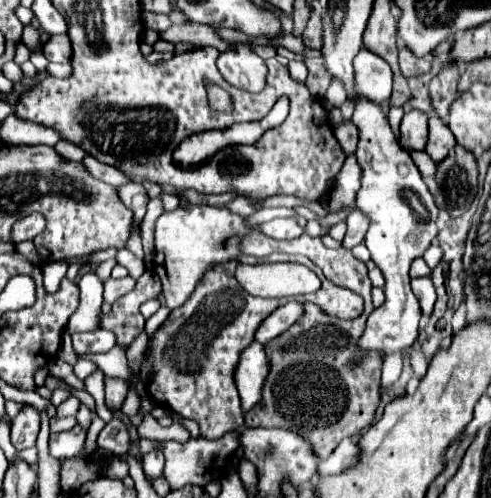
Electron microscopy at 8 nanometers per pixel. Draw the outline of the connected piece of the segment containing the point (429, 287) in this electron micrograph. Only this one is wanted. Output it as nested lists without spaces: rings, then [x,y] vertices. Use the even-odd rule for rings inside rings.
[[[430,277],[412,279],[412,291],[414,291],[414,295],[420,301],[422,313],[430,315],[432,313],[432,307],[434,307],[434,301],[436,301],[436,293],[434,293],[434,285],[432,285]]]

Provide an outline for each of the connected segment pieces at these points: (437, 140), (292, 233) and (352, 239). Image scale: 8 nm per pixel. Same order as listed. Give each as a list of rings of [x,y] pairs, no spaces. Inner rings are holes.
[[[430,113],[430,135],[428,135],[426,153],[438,163],[454,147],[456,147],[456,141],[454,141],[454,135],[450,133],[448,125],[436,113]]]
[[[272,219],[260,225],[260,231],[272,239],[294,239],[300,235],[300,227],[294,219]]]
[[[352,205],[352,211],[348,213],[346,223],[348,223],[348,231],[346,231],[346,237],[344,237],[342,245],[346,249],[350,249],[350,247],[356,247],[358,243],[364,241],[364,235],[366,235],[366,231],[370,227],[370,217],[362,209]]]

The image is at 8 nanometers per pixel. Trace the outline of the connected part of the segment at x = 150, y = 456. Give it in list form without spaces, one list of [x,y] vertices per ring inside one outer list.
[[[154,449],[150,453],[146,453],[142,457],[142,465],[144,465],[144,473],[148,479],[152,477],[162,477],[162,465],[164,465],[164,457],[160,449]]]

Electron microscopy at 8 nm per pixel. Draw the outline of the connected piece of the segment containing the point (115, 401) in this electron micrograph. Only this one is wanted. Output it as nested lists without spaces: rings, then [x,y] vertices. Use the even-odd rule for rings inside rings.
[[[104,377],[104,387],[106,387],[106,405],[120,409],[126,391],[128,391],[128,383],[124,379],[116,379],[116,377]]]

